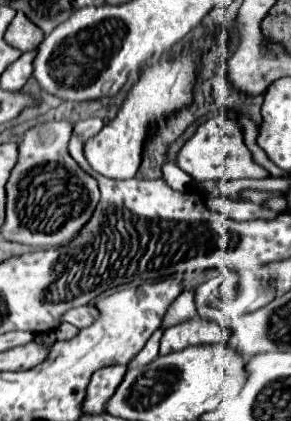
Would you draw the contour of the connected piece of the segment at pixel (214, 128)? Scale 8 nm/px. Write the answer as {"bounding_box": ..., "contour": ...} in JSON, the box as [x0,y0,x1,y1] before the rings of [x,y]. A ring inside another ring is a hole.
{"bounding_box":[178,116,268,182],"contour":[[[212,116],[206,120],[196,134],[182,146],[178,154],[178,166],[190,174],[196,182],[202,180],[238,180],[238,178],[268,178],[268,172],[252,160],[252,152],[244,144],[242,138],[242,128],[234,118],[228,116]]]}

